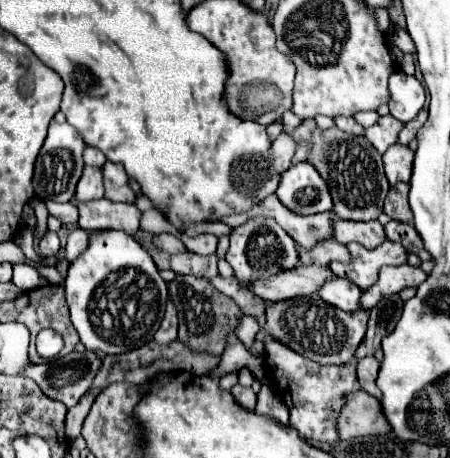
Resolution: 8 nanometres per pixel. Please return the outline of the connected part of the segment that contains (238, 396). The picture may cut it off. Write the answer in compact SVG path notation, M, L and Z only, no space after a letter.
M234 385L232 395L234 395L234 399L236 399L236 403L240 407L244 407L246 411L254 411L254 407L256 407L256 393L252 389L246 389L242 385Z

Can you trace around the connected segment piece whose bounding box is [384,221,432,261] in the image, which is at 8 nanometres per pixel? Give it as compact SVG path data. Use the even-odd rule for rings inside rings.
M390 221L384 229L386 229L386 237L392 239L392 241L396 241L396 243L402 243L408 253L416 253L422 261L432 259L430 253L424 249L422 239L420 239L418 231L414 229L414 225L400 223L400 221Z

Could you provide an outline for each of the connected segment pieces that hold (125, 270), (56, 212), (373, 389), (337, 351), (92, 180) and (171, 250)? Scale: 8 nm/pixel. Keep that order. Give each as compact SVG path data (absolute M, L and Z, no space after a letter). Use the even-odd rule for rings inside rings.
M120 231L92 233L88 249L70 263L64 287L80 341L88 351L100 349L106 355L126 353L152 341L168 303L166 281L158 275L150 253Z
M46 201L46 207L48 207L48 213L58 217L62 223L72 223L72 225L78 225L78 209L76 205L72 203L56 203L56 201Z
M364 357L358 361L358 381L360 381L360 387L374 395L374 397L382 397L380 389L376 387L376 377L378 377L378 369L380 369L380 363L376 361L376 357Z
M296 297L288 301L280 301L268 309L268 321L264 323L264 333L258 333L256 339L264 339L266 335L284 341L296 353L322 363L322 365L342 365L354 359L354 353L364 339L368 323L368 311L360 313L344 313L342 309L328 305L320 297Z
M84 167L84 175L78 181L74 201L92 201L104 197L104 185L102 185L102 169Z
M161 233L154 237L153 244L156 248L171 255L184 252L185 245L177 236L170 233Z

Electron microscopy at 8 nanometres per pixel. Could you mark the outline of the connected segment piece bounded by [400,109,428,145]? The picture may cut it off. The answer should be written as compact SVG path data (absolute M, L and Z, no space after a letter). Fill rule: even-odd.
M422 109L422 111L418 113L418 117L416 117L416 119L412 119L412 123L406 123L406 125L404 125L404 129L400 131L400 143L402 143L402 145L408 145L408 143L416 137L418 129L426 123L426 119L428 119L428 111L426 111L426 109Z

